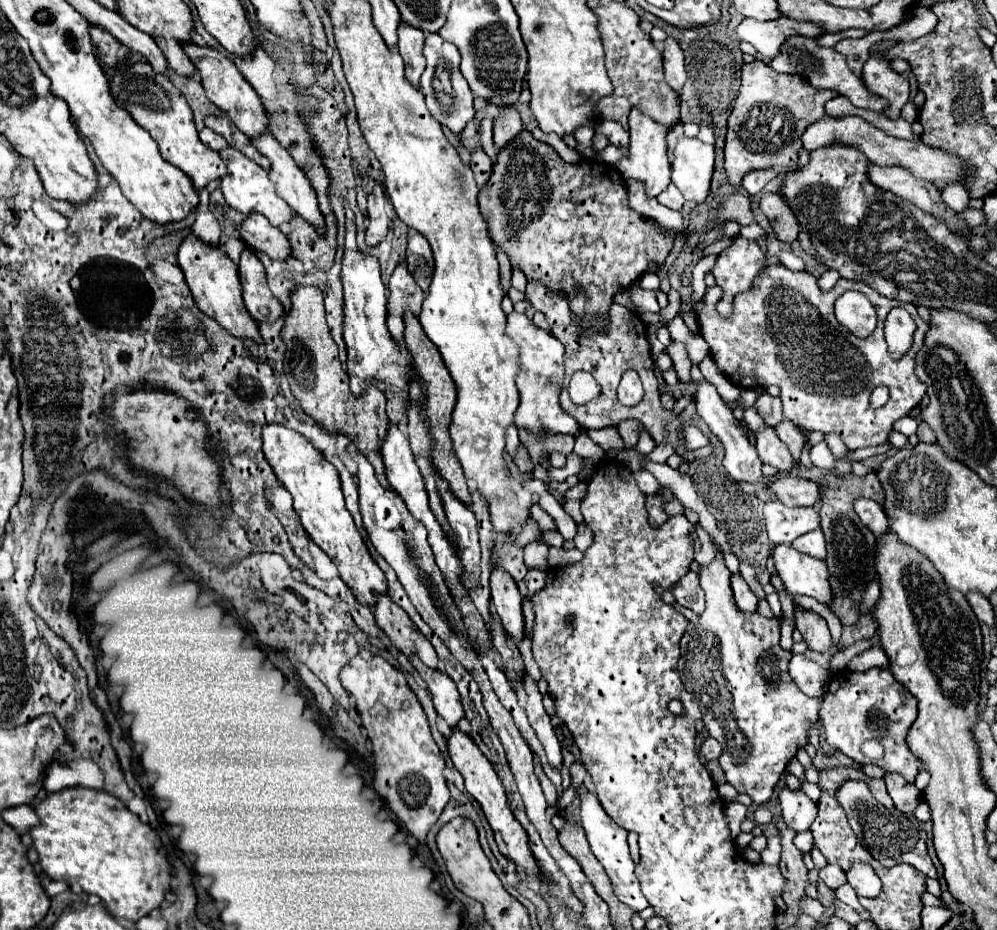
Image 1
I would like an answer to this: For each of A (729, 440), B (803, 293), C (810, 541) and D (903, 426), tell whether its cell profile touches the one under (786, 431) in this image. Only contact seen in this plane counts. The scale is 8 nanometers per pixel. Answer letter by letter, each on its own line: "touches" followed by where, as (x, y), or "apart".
A: apart
B: touches (794, 423)
C: apart
D: apart

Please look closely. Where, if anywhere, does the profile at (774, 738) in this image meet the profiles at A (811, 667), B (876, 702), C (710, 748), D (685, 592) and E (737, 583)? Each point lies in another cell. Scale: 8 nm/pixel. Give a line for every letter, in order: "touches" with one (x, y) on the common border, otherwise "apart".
A: touches (796, 683)
B: touches (819, 708)
C: touches (719, 743)
D: touches (703, 593)
E: touches (735, 600)

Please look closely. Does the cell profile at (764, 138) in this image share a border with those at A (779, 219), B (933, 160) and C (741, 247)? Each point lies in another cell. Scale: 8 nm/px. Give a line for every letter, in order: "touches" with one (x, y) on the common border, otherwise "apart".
A: apart
B: touches (807, 128)
C: apart

